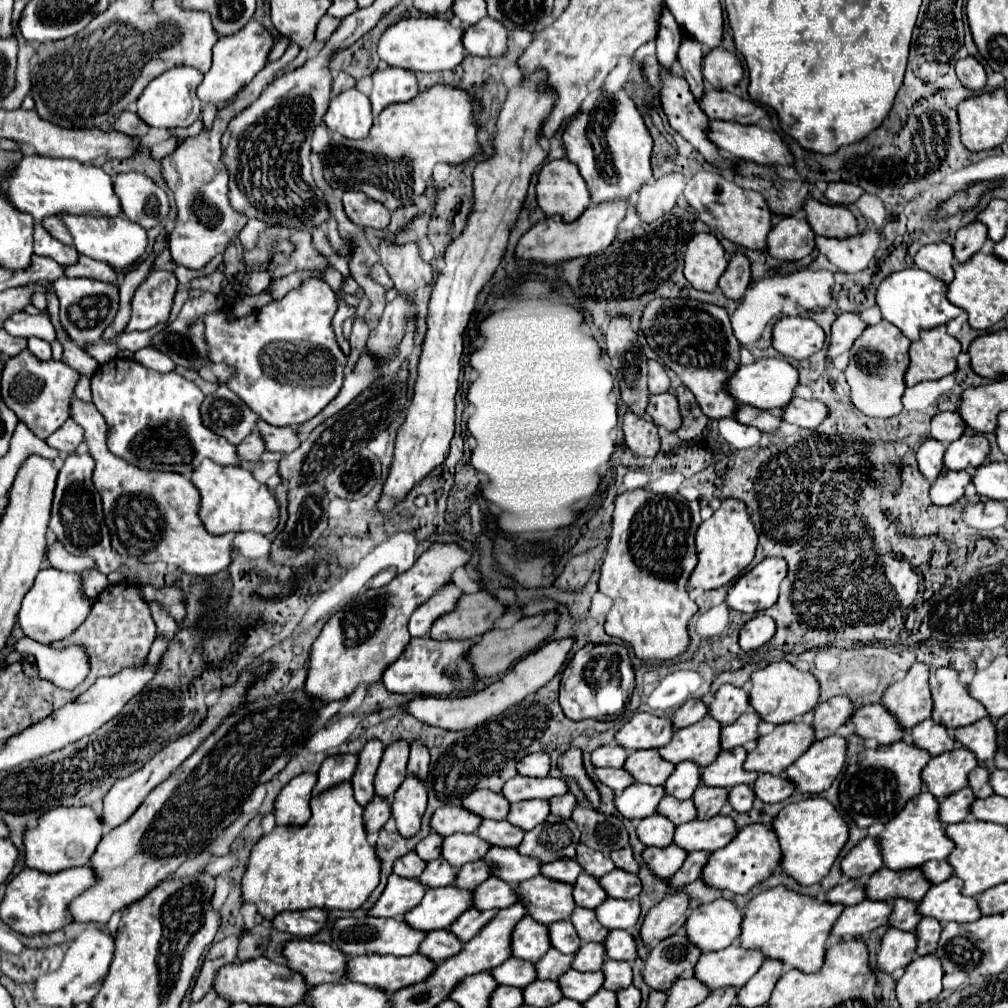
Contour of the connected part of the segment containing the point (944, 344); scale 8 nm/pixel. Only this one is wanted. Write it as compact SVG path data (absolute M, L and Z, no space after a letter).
M938 326L922 332L920 340L910 344L910 364L906 368L906 386L914 386L924 380L940 380L956 370L956 356L960 354L960 342L948 336L946 326Z

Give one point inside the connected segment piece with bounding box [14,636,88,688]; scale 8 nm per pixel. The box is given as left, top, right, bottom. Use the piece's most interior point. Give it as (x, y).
(67, 667)

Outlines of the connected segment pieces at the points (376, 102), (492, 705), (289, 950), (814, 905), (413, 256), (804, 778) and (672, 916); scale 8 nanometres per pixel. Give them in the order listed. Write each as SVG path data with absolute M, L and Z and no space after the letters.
M378 68L372 74L372 92L370 104L374 114L380 114L384 106L392 102L408 102L418 94L418 80L416 74L402 68Z
M566 638L566 640L556 640L556 642L544 644L540 650L536 650L536 652L528 654L526 658L522 658L502 680L494 682L492 686L488 686L482 692L474 692L470 696L458 696L458 698L416 696L410 702L406 702L402 708L410 716L414 716L416 720L420 720L420 722L424 722L428 726L438 726L438 728L446 728L446 730L468 730L468 728L474 728L474 726L482 724L484 720L500 716L504 710L508 710L510 706L518 704L528 694L534 694L546 682L550 682L554 678L554 674L560 670L560 666L564 664L572 642L574 642L572 638Z
M292 938L284 944L282 956L286 958L286 966L292 972L304 976L308 986L338 982L346 974L344 968L348 958L342 956L342 952L332 944Z
M784 886L762 890L744 908L740 946L756 948L764 958L780 960L800 972L818 972L824 964L824 946L830 936L832 924L838 920L844 906L834 906L828 902L816 902L810 896L800 896Z
M378 240L376 248L380 262L390 274L398 294L414 300L416 290L432 282L432 266L420 258L418 246L414 242L392 244L390 240Z
M840 736L816 740L810 748L788 766L788 780L802 794L820 794L830 788L840 774L846 756L846 742Z
M670 892L666 894L666 898L656 904L654 908L650 908L650 912L646 914L642 926L640 926L640 938L642 944L650 946L674 936L676 930L680 930L684 926L684 914L688 910L688 894L686 892Z

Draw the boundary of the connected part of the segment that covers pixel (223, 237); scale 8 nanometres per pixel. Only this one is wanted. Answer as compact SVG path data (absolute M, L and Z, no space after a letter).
M290 44L290 48L284 52L284 56L280 60L266 64L266 68L260 72L260 76L256 76L256 80L252 80L252 84L242 88L232 100L226 102L224 108L218 110L218 116L210 130L202 128L200 134L182 140L172 154L162 158L162 178L166 180L168 188L174 192L174 198L178 204L176 226L170 234L170 252L172 252L172 260L176 264L182 264L182 266L188 266L194 270L204 268L208 260L212 260L218 252L224 252L228 240L236 238L238 232L248 222L248 218L242 212L236 212L230 206L228 168L222 162L220 138L222 138L224 130L228 128L228 122L234 116L238 116L246 106L250 106L254 100L258 100L262 90L276 76L280 76L284 72L286 64L292 62L298 56L298 52L300 52L300 48L296 48L296 44Z

